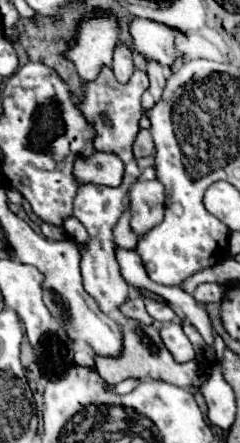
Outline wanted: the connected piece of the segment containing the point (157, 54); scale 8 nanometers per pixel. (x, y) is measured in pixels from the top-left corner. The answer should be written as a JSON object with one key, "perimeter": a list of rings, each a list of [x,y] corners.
{"perimeter":[[[134,18],[130,34],[134,38],[134,50],[138,50],[146,60],[158,60],[160,64],[170,66],[178,58],[172,28],[154,20]]]}

